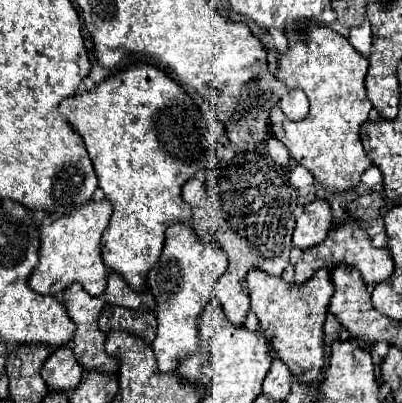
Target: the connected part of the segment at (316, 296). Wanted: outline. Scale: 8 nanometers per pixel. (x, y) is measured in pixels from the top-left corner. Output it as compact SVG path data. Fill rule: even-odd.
M322 267L316 271L308 283L296 285L286 283L282 277L268 275L266 271L252 269L246 275L246 283L250 289L252 299L252 311L260 319L262 333L274 347L278 359L282 359L292 375L296 375L304 383L312 383L318 379L322 365L324 365L324 321L328 313L328 303L334 293L334 285L330 279L330 269Z

